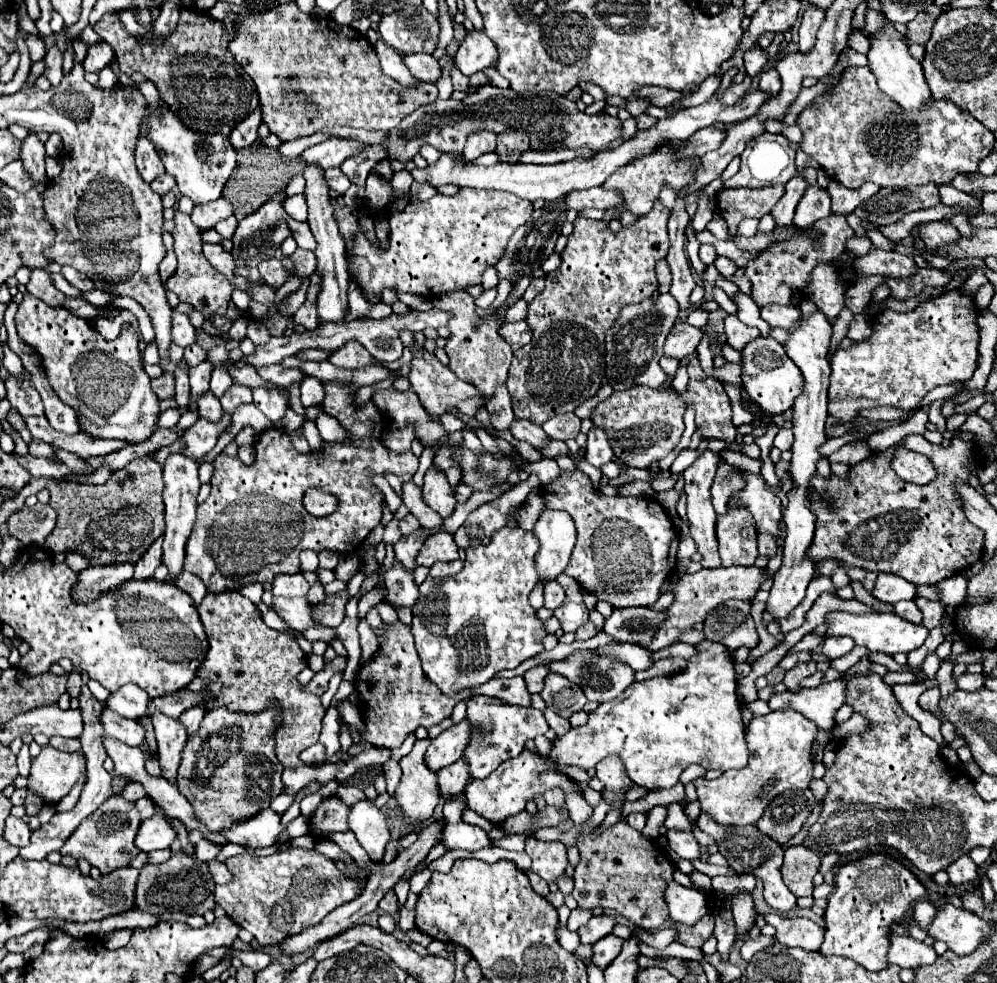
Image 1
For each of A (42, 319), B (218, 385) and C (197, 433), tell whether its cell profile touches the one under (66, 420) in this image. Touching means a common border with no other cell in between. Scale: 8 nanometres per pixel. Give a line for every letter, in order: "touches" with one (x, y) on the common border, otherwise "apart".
A: touches (62, 400)
B: apart
C: apart

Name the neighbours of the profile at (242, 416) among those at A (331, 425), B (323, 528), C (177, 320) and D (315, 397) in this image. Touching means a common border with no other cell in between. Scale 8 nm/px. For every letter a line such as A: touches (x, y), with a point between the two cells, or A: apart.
A: apart
B: touches (266, 429)
C: apart
D: apart

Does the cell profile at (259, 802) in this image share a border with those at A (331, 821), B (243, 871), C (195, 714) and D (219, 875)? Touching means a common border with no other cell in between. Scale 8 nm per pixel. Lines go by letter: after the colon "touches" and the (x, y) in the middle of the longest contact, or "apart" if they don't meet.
A: apart
B: apart
C: touches (200, 723)
D: apart

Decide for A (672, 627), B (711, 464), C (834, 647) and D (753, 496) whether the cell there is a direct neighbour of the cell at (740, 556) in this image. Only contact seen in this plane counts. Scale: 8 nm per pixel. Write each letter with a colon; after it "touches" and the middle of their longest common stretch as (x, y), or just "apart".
A: touches (737, 565)
B: touches (717, 542)
C: apart
D: touches (749, 516)

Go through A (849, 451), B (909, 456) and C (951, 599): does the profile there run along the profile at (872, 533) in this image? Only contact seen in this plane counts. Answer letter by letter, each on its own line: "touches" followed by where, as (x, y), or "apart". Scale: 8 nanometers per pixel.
A: touches (862, 460)
B: touches (917, 452)
C: touches (949, 577)

